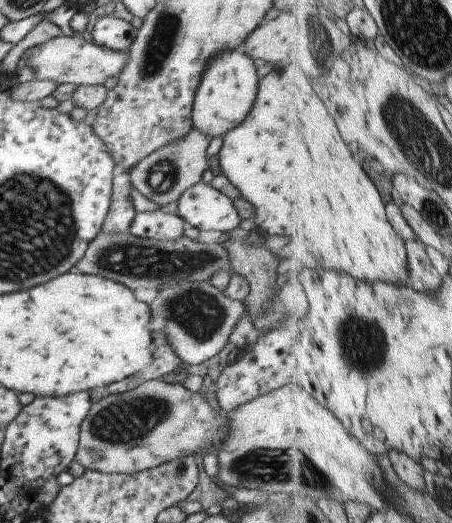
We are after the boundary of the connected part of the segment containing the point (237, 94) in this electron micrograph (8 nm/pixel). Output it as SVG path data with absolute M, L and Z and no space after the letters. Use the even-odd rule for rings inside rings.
M240 49L214 56L205 67L191 105L191 127L205 135L209 141L212 137L224 137L225 133L238 127L248 115L257 92L256 87L257 77L252 60Z

